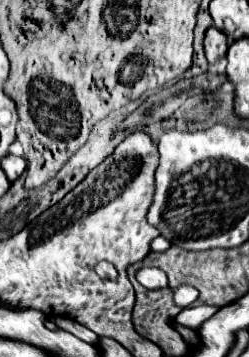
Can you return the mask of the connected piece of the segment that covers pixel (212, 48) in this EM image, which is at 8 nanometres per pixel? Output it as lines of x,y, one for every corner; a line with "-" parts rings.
209,28
205,34
205,58
213,66
227,52
227,36
217,28

